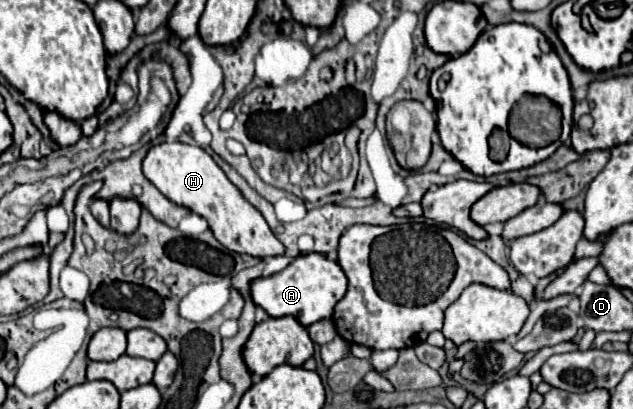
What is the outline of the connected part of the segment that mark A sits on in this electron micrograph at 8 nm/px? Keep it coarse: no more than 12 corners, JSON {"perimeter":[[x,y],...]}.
{"perimeter":[[302,254],[250,282],[252,302],[302,326],[332,318],[346,274]]}

